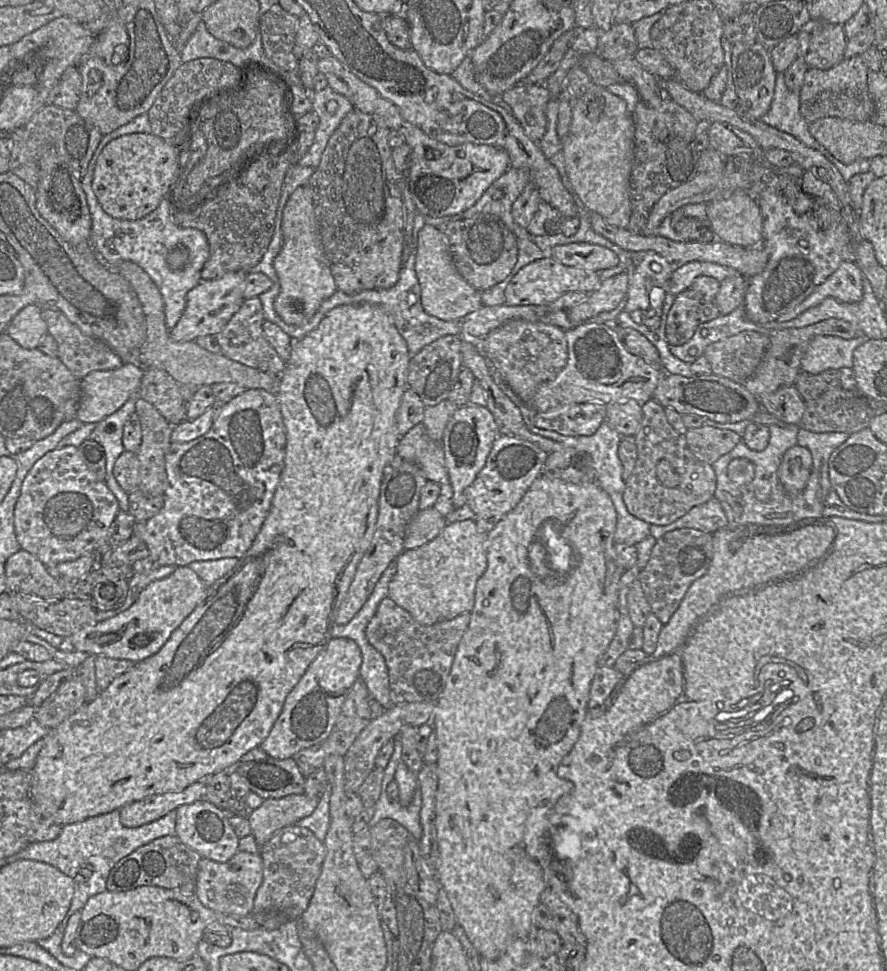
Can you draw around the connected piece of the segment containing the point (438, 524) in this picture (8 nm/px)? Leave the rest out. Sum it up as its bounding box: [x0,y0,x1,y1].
[404,507,448,548]

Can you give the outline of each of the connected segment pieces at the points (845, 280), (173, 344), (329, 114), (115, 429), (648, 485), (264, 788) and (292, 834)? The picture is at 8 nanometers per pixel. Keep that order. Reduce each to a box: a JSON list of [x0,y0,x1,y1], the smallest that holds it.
[[775,260,864,322],[109,261,280,393],[298,86,354,168],[88,397,136,512],[623,399,716,525],[233,757,306,800],[252,824,325,921]]

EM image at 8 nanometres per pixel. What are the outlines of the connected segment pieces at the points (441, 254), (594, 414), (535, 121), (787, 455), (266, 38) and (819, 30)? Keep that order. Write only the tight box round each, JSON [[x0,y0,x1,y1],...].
[[414,223,483,321],[524,402,606,436],[501,82,551,142],[778,445,812,494],[259,5,299,72],[795,19,848,70]]

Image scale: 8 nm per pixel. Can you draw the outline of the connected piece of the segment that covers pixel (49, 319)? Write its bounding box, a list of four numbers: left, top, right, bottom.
[41,307,123,379]

